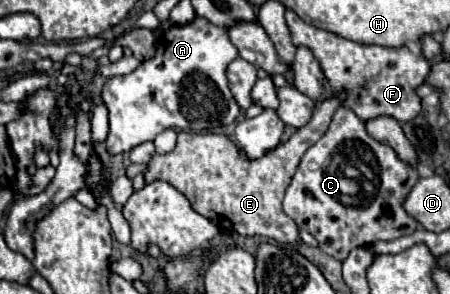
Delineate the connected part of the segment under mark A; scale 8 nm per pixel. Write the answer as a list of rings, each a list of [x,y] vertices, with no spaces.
[[[196,17],[188,25],[172,25],[168,31],[164,31],[156,55],[152,59],[140,63],[140,67],[128,75],[106,79],[102,87],[102,99],[110,111],[110,131],[106,139],[108,155],[118,155],[134,149],[140,143],[154,141],[158,133],[170,127],[182,131],[202,131],[202,129],[214,129],[234,123],[240,115],[240,107],[234,101],[234,95],[228,87],[226,69],[236,57],[238,57],[238,49],[232,45],[228,31],[218,29],[216,25],[210,25],[200,17]]]

